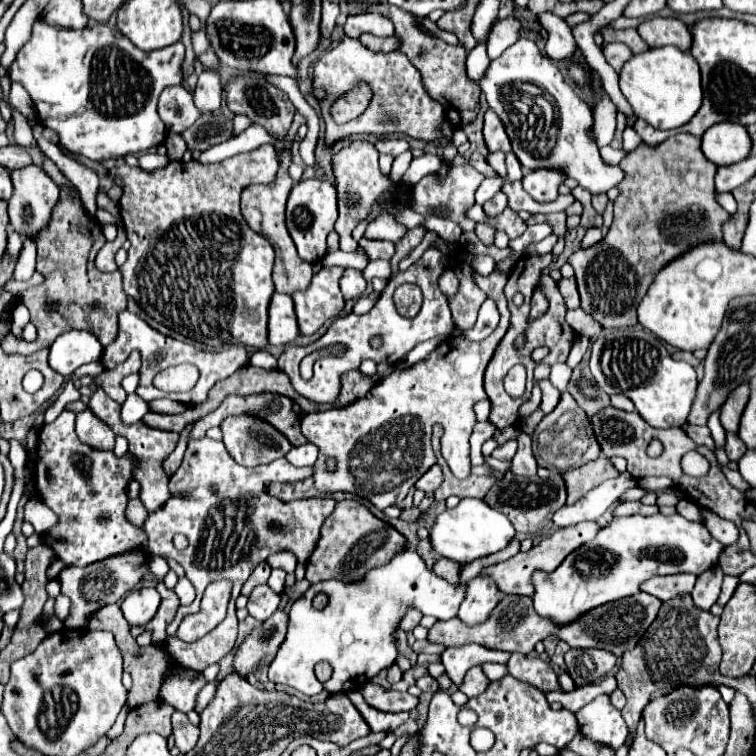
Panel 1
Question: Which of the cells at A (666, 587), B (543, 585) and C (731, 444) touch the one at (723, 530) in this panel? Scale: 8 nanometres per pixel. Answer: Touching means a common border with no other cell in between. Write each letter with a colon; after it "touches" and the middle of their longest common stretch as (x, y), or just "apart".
A: apart
B: touches (712, 535)
C: apart

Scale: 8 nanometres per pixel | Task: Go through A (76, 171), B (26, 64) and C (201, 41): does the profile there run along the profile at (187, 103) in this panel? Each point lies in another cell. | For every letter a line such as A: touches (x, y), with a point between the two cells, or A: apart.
A: apart
B: touches (157, 104)
C: apart

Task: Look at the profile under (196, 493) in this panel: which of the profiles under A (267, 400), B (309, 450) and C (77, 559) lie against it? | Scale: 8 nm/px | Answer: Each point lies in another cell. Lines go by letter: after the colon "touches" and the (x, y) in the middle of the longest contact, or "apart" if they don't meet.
A: touches (197, 438)
B: touches (296, 465)
C: touches (147, 539)

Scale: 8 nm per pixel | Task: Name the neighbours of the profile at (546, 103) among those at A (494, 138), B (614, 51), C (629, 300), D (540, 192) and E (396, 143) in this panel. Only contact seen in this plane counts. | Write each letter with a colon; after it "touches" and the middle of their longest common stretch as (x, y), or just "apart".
A: touches (503, 126)
B: apart
C: touches (623, 174)
D: touches (547, 170)
E: apart

